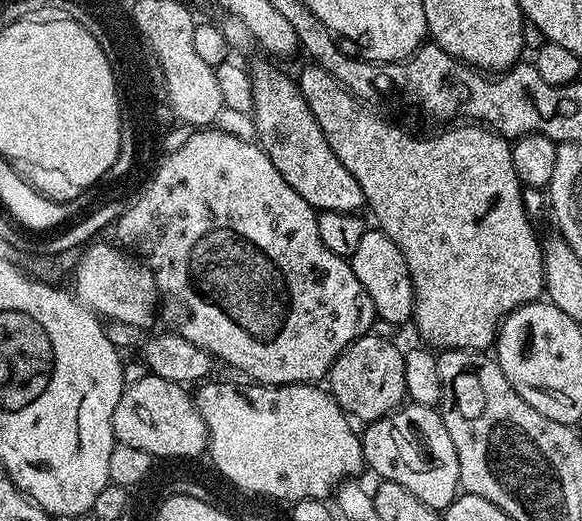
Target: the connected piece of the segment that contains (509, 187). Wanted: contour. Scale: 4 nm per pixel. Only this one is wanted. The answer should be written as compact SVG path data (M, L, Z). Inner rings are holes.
M309 62L298 74L298 86L300 95L310 105L310 113L314 113L314 121L318 121L318 129L322 129L322 137L326 137L326 145L334 149L334 157L346 165L350 177L358 181L358 189L362 189L367 210L372 210L376 218L375 226L384 231L394 245L406 257L408 272L412 278L412 288L416 294L416 304L412 310L411 322L416 323L416 331L425 339L427 346L440 351L482 351L487 352L496 342L496 333L506 316L514 309L524 307L527 303L535 303L545 294L544 290L544 249L541 236L536 236L532 228L530 212L524 208L524 191L518 181L518 173L514 173L514 157L512 156L512 143L503 135L479 125L452 125L449 131L440 131L429 139L419 139L392 123L387 123L371 106L365 105L356 99L326 69L322 69L317 63Z

